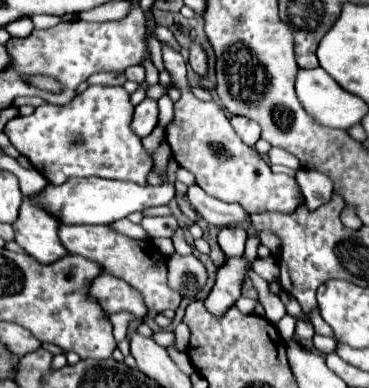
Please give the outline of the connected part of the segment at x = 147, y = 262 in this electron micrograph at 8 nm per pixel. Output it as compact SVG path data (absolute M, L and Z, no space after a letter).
M68 225L60 226L60 240L68 248L70 254L84 256L88 260L94 260L100 264L104 274L122 278L132 288L136 288L142 294L142 300L148 310L164 312L164 310L176 310L180 306L182 296L174 292L168 286L166 276L166 256L158 252L158 248L150 240L132 240L128 236L122 236L114 232L109 225Z

